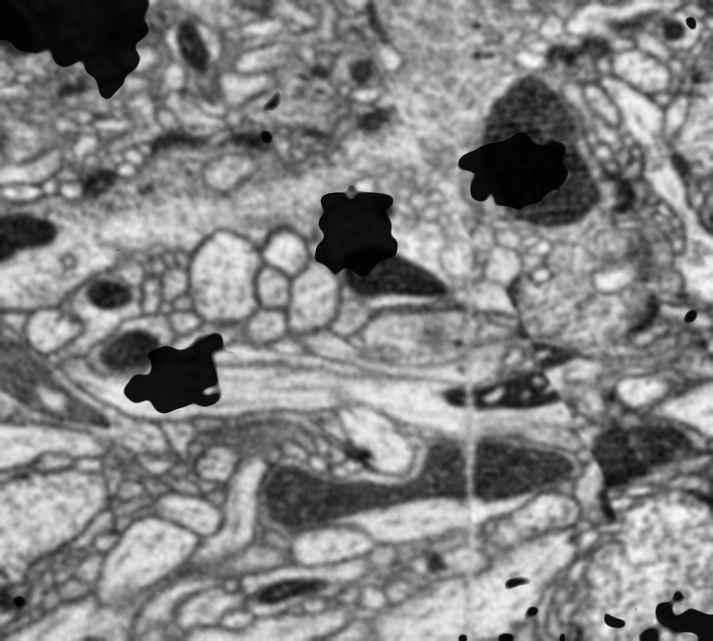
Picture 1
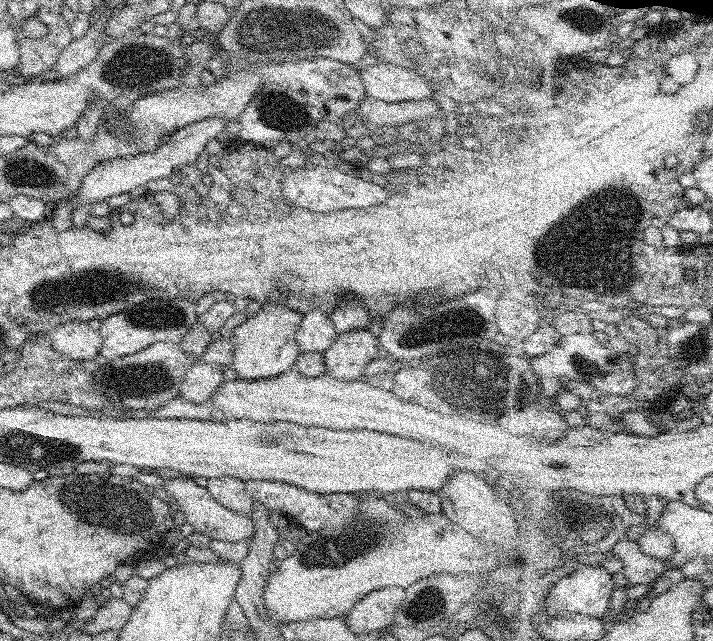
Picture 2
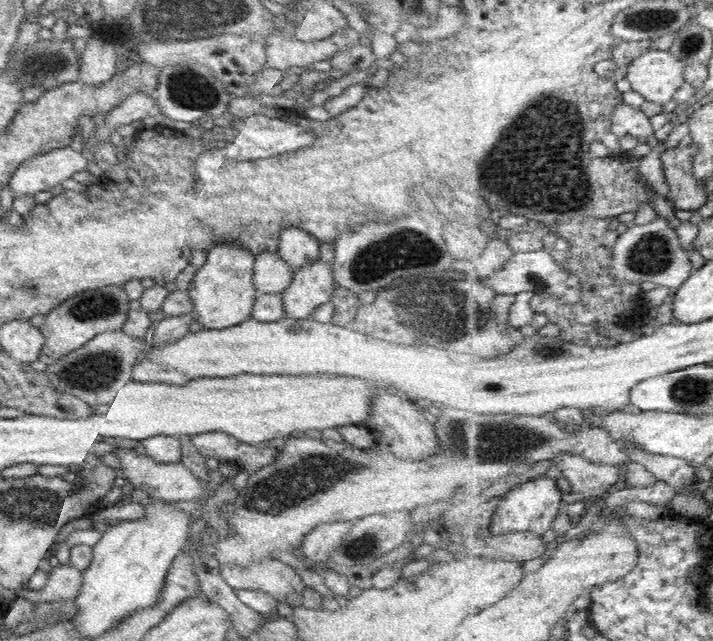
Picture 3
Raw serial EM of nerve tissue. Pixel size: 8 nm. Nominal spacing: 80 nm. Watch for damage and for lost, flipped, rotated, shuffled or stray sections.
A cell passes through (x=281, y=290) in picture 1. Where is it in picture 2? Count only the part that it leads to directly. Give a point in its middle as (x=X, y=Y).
(x=316, y=333)

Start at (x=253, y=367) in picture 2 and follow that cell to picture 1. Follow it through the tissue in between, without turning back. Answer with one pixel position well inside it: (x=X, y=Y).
(x=222, y=272)

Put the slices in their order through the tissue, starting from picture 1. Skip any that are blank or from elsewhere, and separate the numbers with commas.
1, 3, 2

